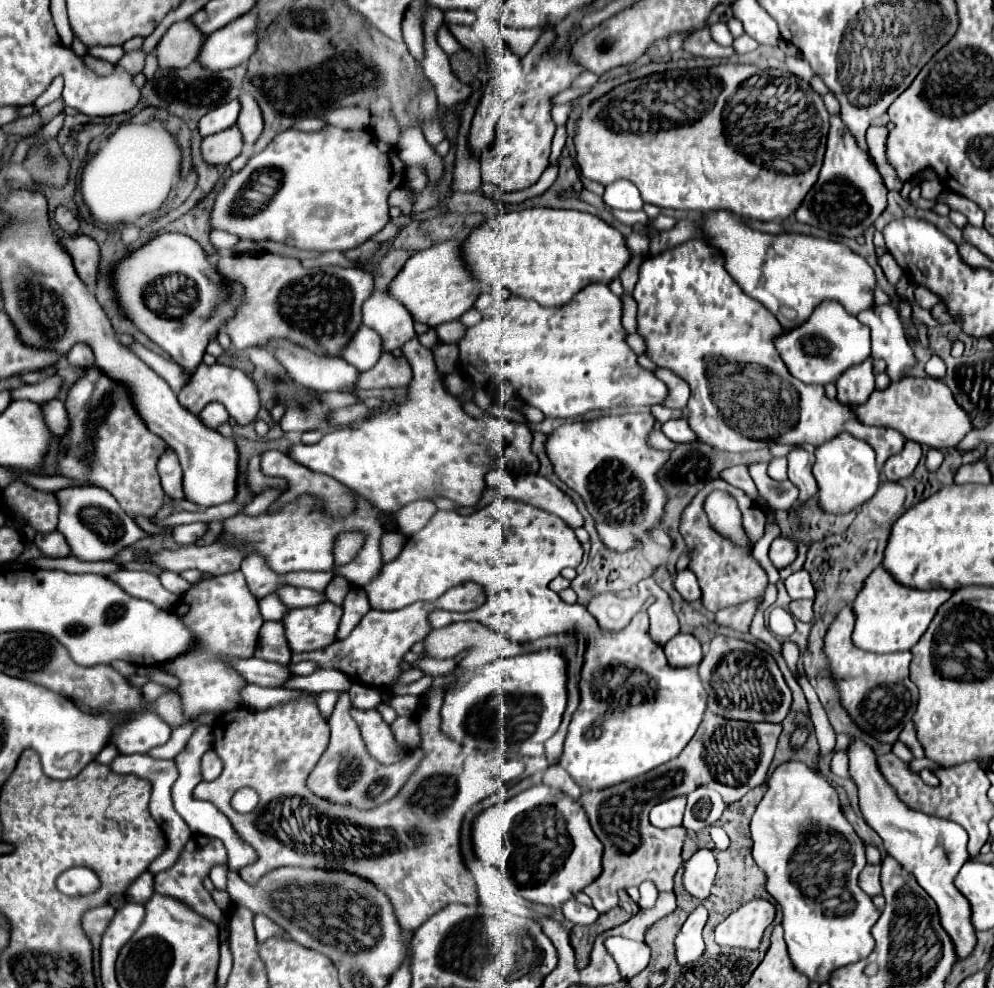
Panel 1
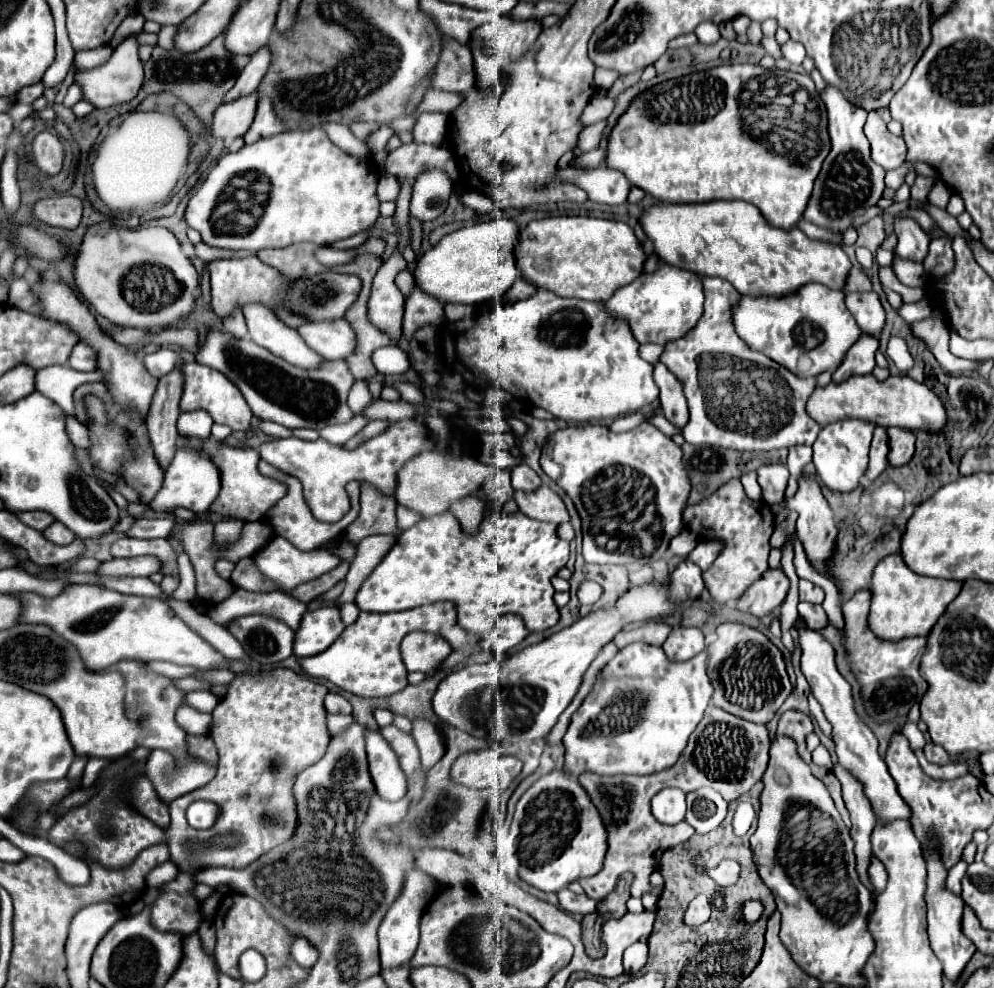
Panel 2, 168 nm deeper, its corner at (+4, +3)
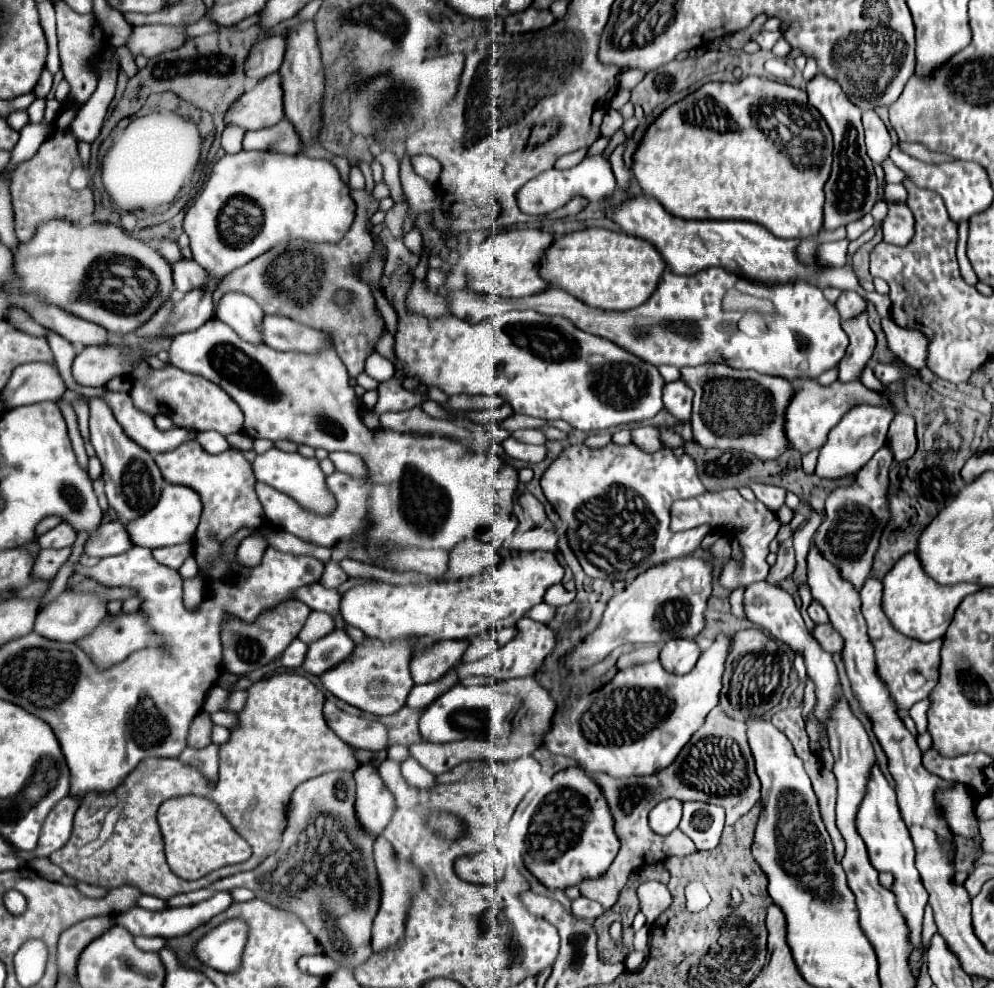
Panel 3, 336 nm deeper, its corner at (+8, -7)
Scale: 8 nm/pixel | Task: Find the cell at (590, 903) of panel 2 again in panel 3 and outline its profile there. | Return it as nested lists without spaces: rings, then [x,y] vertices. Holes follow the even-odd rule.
[[[579,897],[571,903],[571,913],[579,919],[597,919],[603,913],[603,907],[597,901],[591,901],[587,897]]]

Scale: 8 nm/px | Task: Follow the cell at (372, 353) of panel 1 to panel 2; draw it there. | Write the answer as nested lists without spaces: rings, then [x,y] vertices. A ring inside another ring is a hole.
[[[345,319],[311,321],[297,327],[299,335],[315,353],[325,359],[347,359],[355,349],[355,333]]]

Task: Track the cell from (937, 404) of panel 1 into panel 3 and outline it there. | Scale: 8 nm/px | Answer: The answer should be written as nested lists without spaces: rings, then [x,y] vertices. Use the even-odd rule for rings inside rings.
[[[803,381],[803,385],[797,385],[797,391],[787,407],[787,423],[785,423],[785,431],[787,431],[787,439],[789,443],[801,453],[801,455],[807,455],[809,451],[813,449],[819,449],[825,439],[827,439],[827,433],[829,429],[833,429],[841,419],[843,415],[851,409],[851,407],[857,407],[857,405],[877,405],[877,407],[889,407],[891,401],[877,393],[877,391],[871,391],[867,389],[863,383],[859,381],[851,381],[851,383],[841,383],[841,381],[835,381],[827,387],[819,385],[817,381]]]

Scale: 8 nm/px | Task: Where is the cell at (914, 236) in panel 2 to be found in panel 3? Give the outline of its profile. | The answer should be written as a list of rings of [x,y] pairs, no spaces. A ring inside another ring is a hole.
[[[891,203],[889,213],[883,219],[883,235],[891,245],[905,247],[915,235],[915,221],[905,203]]]

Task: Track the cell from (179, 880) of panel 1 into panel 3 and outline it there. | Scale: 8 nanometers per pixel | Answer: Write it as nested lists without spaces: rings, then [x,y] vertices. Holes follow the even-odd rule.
[[[135,937],[135,945],[143,951],[161,951],[163,947],[167,947],[167,939],[159,939],[159,937]]]

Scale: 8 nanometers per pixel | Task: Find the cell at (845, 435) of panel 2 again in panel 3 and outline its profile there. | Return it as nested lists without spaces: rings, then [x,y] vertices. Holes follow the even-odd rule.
[[[871,405],[853,407],[843,417],[843,421],[829,431],[827,443],[819,449],[819,459],[817,459],[815,475],[821,477],[821,479],[831,479],[831,481],[857,475],[857,471],[875,455],[875,451],[879,451],[885,445],[887,427],[889,427],[893,417],[895,417],[893,409],[871,407]]]

